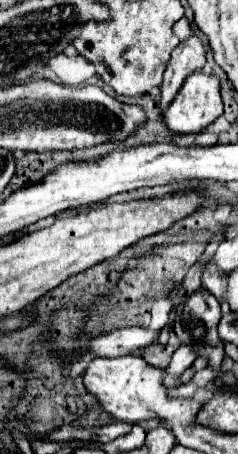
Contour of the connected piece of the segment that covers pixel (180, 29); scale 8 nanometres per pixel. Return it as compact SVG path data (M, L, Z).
M181 18L179 22L175 22L175 24L173 24L173 32L175 32L175 36L179 36L181 42L187 40L187 38L193 34L193 32L191 32L191 24L189 24L187 18Z

